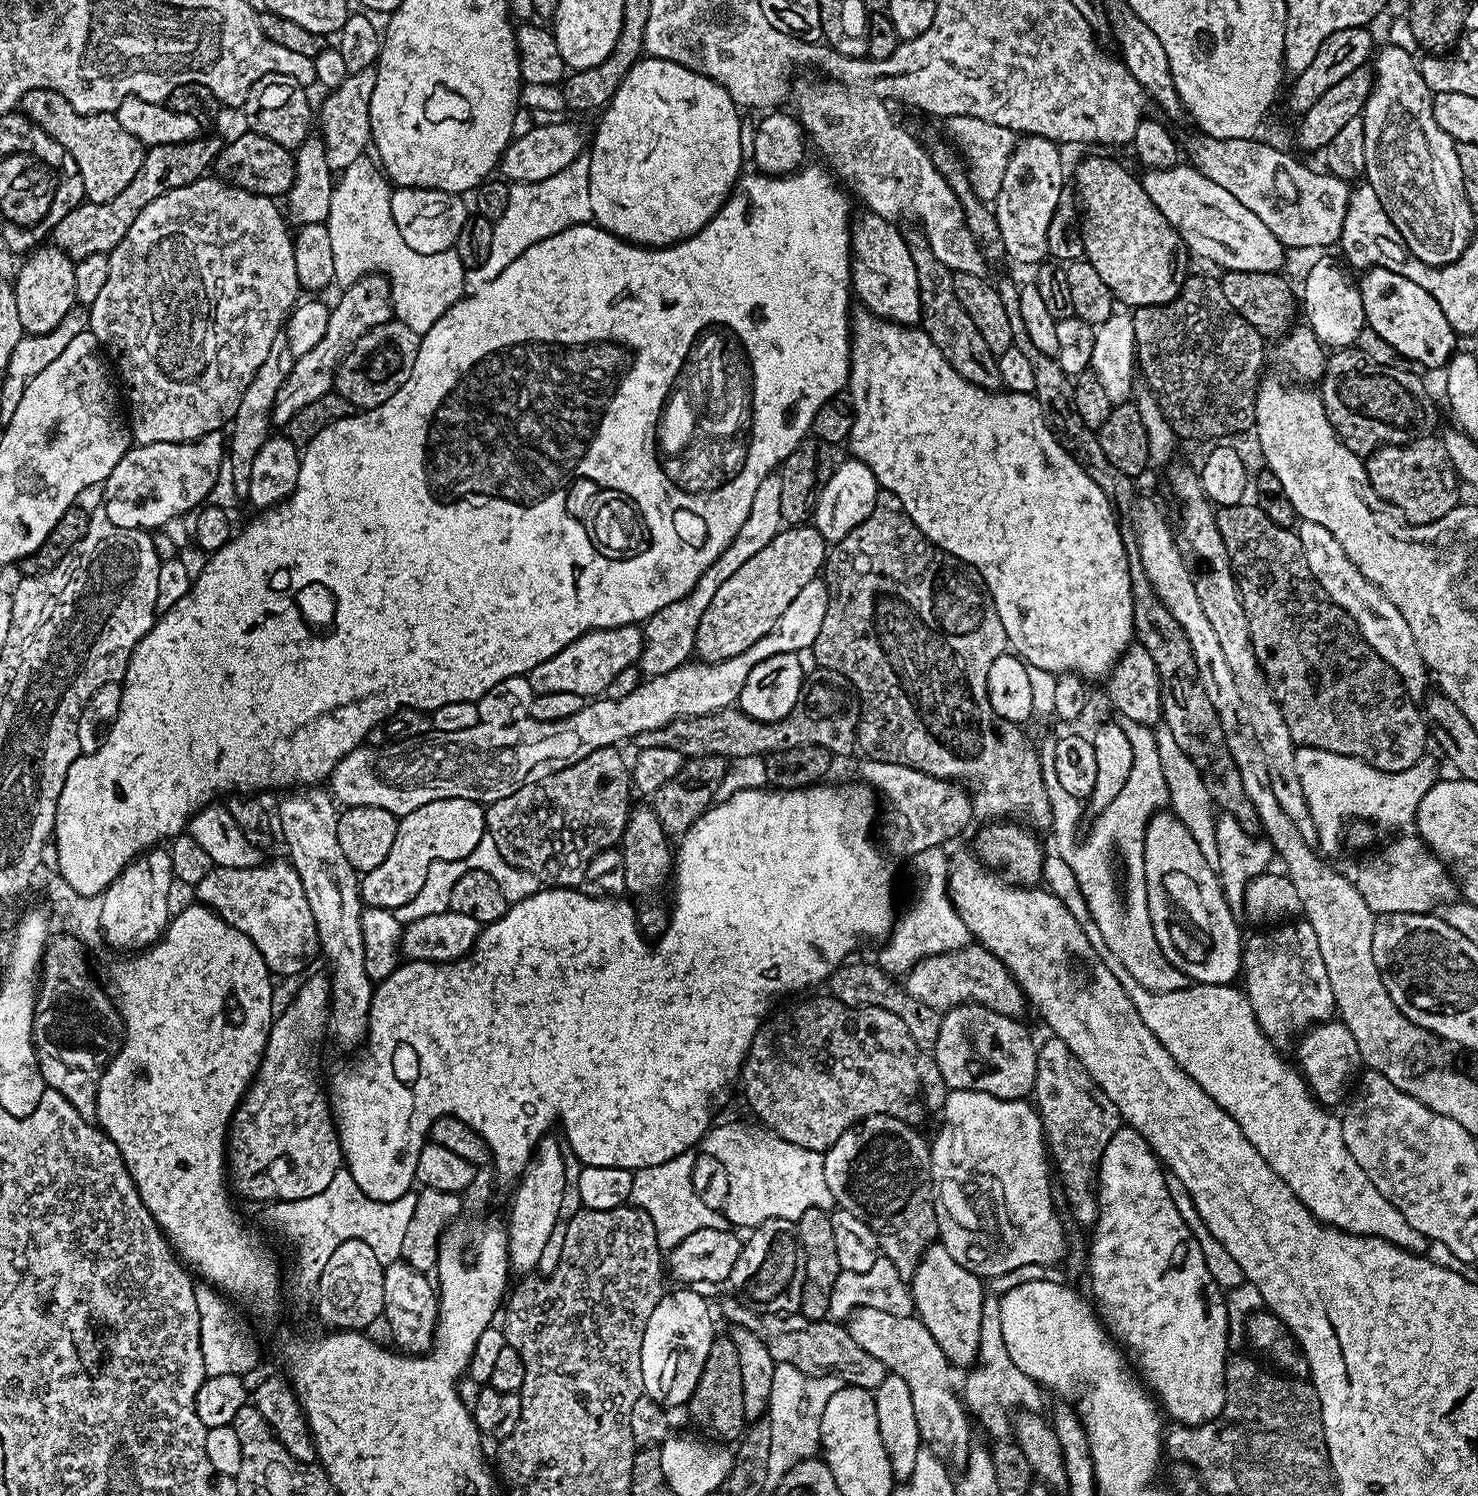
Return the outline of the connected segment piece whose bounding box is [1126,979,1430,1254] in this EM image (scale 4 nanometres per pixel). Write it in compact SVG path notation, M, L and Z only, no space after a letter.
M1129 979L1126 987L1142 1022L1146 1022L1154 1038L1162 1042L1177 1066L1194 1078L1194 1082L1198 1082L1198 1086L1202 1086L1202 1090L1206 1090L1206 1094L1210 1094L1210 1098L1214 1098L1214 1102L1218 1102L1218 1106L1222 1106L1222 1110L1226 1110L1234 1122L1238 1122L1242 1134L1246 1134L1254 1150L1262 1154L1272 1171L1284 1179L1286 1186L1290 1186L1294 1195L1321 1224L1350 1232L1353 1236L1377 1236L1408 1252L1427 1253L1430 1241L1420 1231L1414 1230L1414 1226L1410 1226L1410 1222L1398 1214L1396 1207L1382 1198L1374 1182L1366 1178L1366 1170L1354 1162L1346 1146L1341 1121L1337 1117L1335 1120L1328 1113L1331 1111L1318 1103L1303 1075L1276 1053L1277 1045L1258 1026L1247 995L1239 987L1232 984L1193 983L1182 990L1151 992L1134 979Z

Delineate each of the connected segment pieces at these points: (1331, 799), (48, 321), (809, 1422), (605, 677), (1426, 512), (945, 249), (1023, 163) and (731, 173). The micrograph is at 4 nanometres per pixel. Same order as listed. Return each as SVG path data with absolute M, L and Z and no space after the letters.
M1297 747L1296 769L1309 804L1317 809L1325 808L1336 816L1352 816L1348 818L1376 826L1385 824L1388 828L1411 825L1422 798L1426 798L1426 792L1438 779L1436 764L1431 758L1419 760L1410 770L1383 772L1361 760L1317 748Z
M40 246L29 255L28 261L19 265L14 277L14 291L18 302L18 322L30 336L46 334L66 318L66 314L77 303L74 294L74 261L55 246Z
M776 1364L773 1385L770 1386L766 1417L771 1429L769 1470L783 1474L800 1460L811 1460L817 1455L822 1430L822 1410L826 1402L838 1390L842 1382L836 1376L808 1376L802 1370L794 1370L789 1364Z
M637 625L600 628L578 637L527 673L531 689L537 696L550 693L570 693L583 696L586 700L599 697L607 690L614 677L622 670L633 667L644 649L643 631Z
M1421 436L1408 444L1389 444L1377 448L1367 457L1366 467L1371 491L1376 491L1386 503L1393 504L1388 505L1393 509L1401 508L1405 516L1403 519L1409 525L1429 524L1456 508L1458 477L1450 454L1446 454L1443 439Z
M823 83L813 88L808 84L797 88L795 85L794 112L811 143L813 140L821 152L832 159L831 167L841 177L844 175L864 199L863 207L883 220L917 220L938 262L953 272L983 273L986 257L964 221L959 196L934 166L929 149L923 148L902 125L896 124L888 113L889 105L877 96L868 96L844 84Z
M1025 135L1016 141L1016 148L1010 154L1006 172L1002 177L1002 186L998 190L998 196L994 203L1000 241L1004 243L1004 256L1007 259L1017 260L1020 264L1036 266L1048 256L1046 232L1050 230L1050 218L1054 218L1054 206L1058 206L1058 198L1066 187L1064 164L1060 161L1059 150L1061 151L1057 141L1048 140L1045 136Z
M641 58L626 74L612 100L599 113L599 116L600 125L596 128L596 137L593 140L591 137L590 151L587 153L590 162L590 210L592 211L592 220L599 227L614 233L615 236L629 244L650 248L667 248L670 244L679 244L680 241L688 239L695 232L701 232L732 195L736 181L742 175L740 163L746 160L746 141L740 137L741 113L730 98L730 94L726 94L726 90L722 86L718 86L718 82L706 78L701 72L695 72L686 66L678 66L678 62Z

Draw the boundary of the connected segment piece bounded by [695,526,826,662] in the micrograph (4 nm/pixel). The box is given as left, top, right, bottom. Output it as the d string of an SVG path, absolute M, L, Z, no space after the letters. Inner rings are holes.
M815 526L785 527L770 543L762 546L762 550L754 554L754 558L749 558L736 573L726 578L726 582L722 582L722 587L718 589L718 594L714 594L706 614L702 614L696 635L695 655L704 662L719 662L742 654L742 650L750 650L750 646L754 646L754 642L758 642L758 638L765 636L774 622L782 618L782 610L786 610L786 606L790 606L790 602L798 598L802 586L821 575L825 559L826 542Z

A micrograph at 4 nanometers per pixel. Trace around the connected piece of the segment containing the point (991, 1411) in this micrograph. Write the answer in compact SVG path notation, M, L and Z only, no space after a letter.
M986 1306L982 1312L982 1322L979 1324L979 1354L977 1356L977 1362L973 1365L973 1368L965 1375L967 1376L964 1382L964 1388L962 1384L962 1398L965 1402L967 1411L979 1422L982 1423L983 1428L992 1436L991 1439L999 1440L1005 1437L1005 1434L1009 1431L1010 1420L1004 1412L1004 1410L1010 1409L1012 1406L1025 1411L1039 1411L1039 1407L1042 1402L1042 1390L1040 1386L1030 1377L1019 1370L1014 1362L1010 1359L1010 1354L1006 1351L1006 1344L1002 1340L1001 1326L1000 1326L1000 1314L997 1309Z

